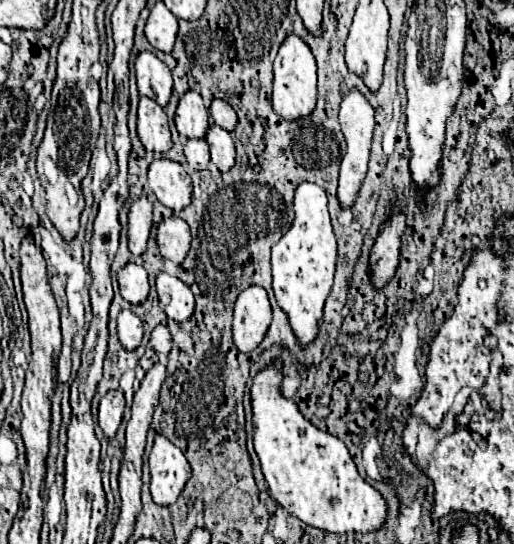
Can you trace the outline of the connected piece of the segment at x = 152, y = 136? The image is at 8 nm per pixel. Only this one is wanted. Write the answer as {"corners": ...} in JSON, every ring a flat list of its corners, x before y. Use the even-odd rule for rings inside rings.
{"corners":[[145,96,139,100,137,134,139,134,145,150,161,154,173,146,173,140,169,134,169,124,167,124,167,114,163,112,163,108,157,102,153,102]]}

